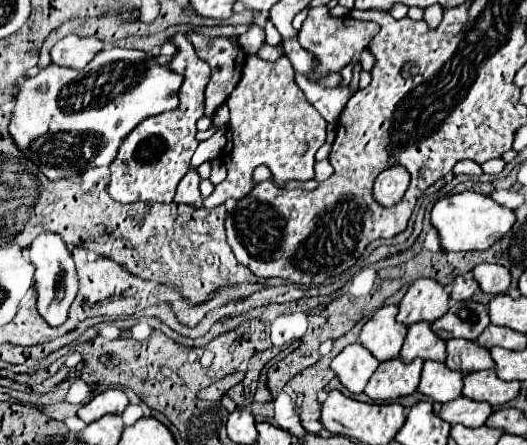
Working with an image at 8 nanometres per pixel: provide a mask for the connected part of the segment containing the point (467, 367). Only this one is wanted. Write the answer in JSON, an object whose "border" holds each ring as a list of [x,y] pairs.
{"border":[[[447,340],[445,366],[449,370],[457,370],[457,372],[469,374],[469,372],[493,368],[493,360],[489,356],[489,350],[481,348],[477,342]]]}

